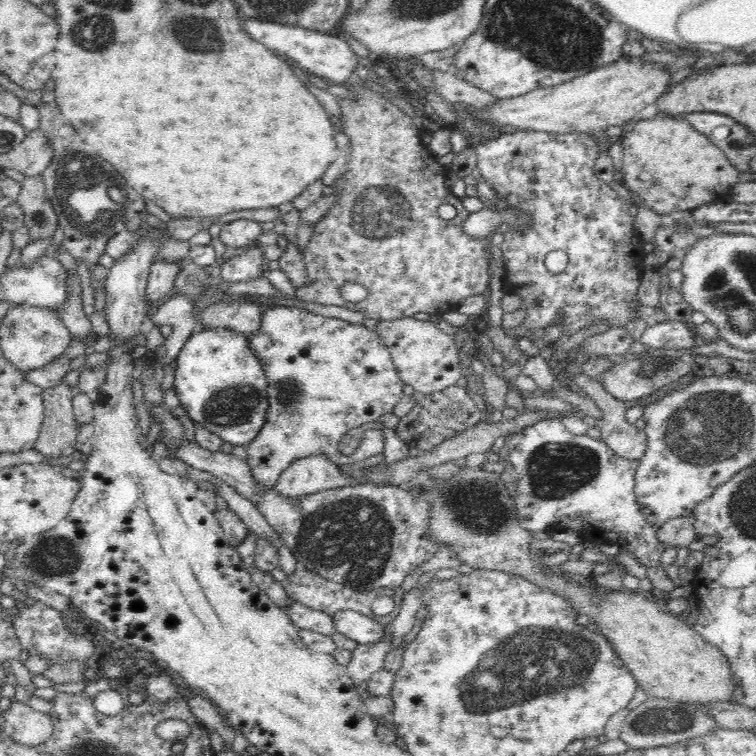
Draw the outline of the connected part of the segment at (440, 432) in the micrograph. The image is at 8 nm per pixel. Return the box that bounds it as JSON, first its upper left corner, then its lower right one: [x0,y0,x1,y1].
[394,385,485,451]

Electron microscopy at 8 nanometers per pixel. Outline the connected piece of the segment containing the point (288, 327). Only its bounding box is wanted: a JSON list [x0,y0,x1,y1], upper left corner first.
[246,305,405,490]

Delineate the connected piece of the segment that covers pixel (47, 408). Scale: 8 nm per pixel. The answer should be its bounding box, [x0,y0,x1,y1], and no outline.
[33,379,79,458]

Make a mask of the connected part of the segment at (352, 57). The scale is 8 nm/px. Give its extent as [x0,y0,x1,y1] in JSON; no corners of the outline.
[242,18,358,85]

